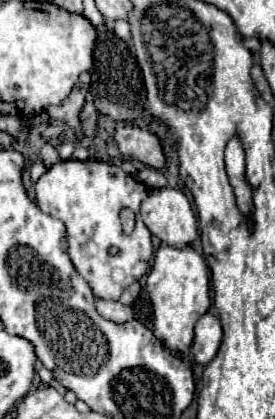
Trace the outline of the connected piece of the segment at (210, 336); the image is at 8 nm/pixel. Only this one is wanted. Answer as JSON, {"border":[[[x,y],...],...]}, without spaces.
{"border":[[[205,313],[195,323],[195,339],[193,339],[193,345],[191,345],[195,361],[201,363],[201,365],[207,365],[215,357],[215,353],[221,345],[221,337],[223,337],[221,323],[217,321],[215,315]]]}

